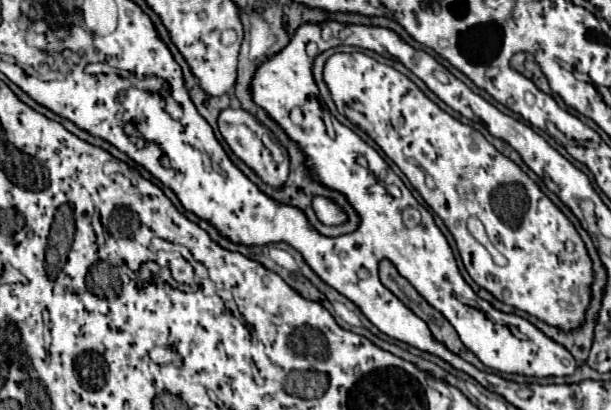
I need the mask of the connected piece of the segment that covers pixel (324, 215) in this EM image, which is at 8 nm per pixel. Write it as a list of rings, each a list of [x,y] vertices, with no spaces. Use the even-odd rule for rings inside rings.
[[[314,197],[312,206],[318,219],[326,225],[338,225],[346,221],[346,215],[332,201],[324,197]]]

